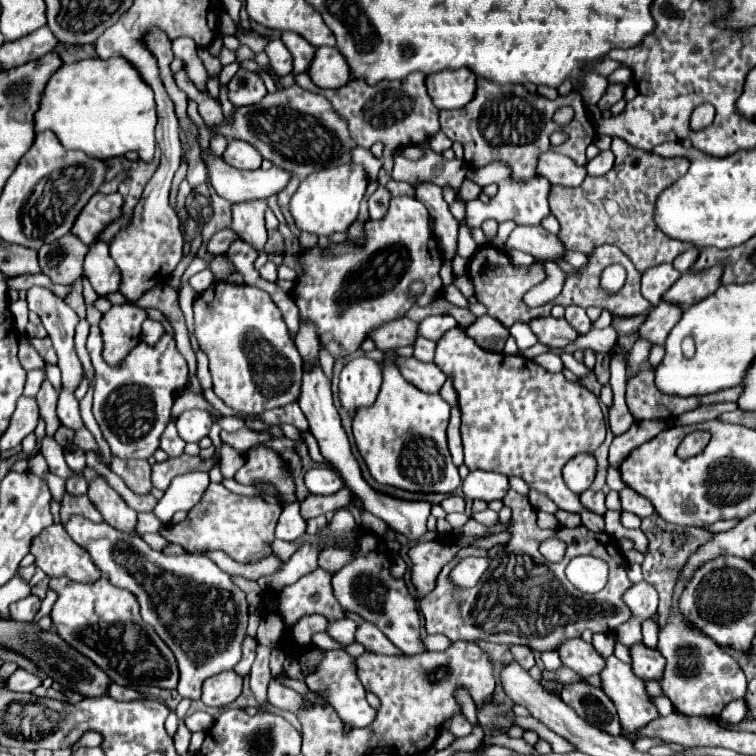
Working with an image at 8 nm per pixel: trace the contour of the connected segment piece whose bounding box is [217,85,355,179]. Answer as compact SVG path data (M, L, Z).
M299 85L269 93L255 107L237 109L235 121L225 121L217 131L225 137L239 137L251 143L265 159L273 161L275 167L283 167L299 179L317 173L321 167L351 163L351 151L355 149L355 141L347 131L347 121L335 113L323 95L311 93Z

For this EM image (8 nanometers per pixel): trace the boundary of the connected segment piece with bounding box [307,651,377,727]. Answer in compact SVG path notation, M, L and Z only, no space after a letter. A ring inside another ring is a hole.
M325 651L325 657L323 657L321 665L317 667L317 671L307 677L307 685L309 685L309 689L327 695L331 705L335 707L335 711L339 711L339 717L345 723L351 723L353 727L367 727L375 719L377 711L371 709L365 699L365 689L355 675L353 661L355 659L351 655L347 655L345 651Z

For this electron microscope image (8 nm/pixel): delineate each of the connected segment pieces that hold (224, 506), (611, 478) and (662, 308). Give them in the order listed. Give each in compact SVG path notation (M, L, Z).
M211 483L201 497L201 501L187 513L187 517L175 523L171 529L163 527L159 531L169 543L179 543L185 551L225 551L231 559L239 563L255 563L271 555L269 545L275 539L277 519L281 515L281 505L267 503L261 497L241 497L227 491L219 483Z
M609 465L609 469L607 469L607 485L609 485L609 489L613 489L613 491L621 491L621 489L625 487L625 483L619 481L619 471L617 471L615 467L611 467L611 465Z
M659 303L657 307L653 307L645 319L645 323L639 327L639 331L643 331L643 339L649 339L655 345L663 345L667 335L671 333L671 329L679 323L683 315L683 307L675 305L675 303Z

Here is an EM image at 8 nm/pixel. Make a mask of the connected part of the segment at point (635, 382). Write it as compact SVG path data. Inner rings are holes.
M643 367L635 377L631 377L627 381L627 407L631 411L631 415L637 421L643 419L673 419L677 415L681 415L687 411L691 411L700 405L709 405L709 403L723 403L723 401L737 401L739 395L743 393L743 385L737 387L729 387L717 393L709 393L709 395L701 395L701 397L691 396L687 398L677 397L677 395L665 395L657 389L655 385L655 373L653 367Z

